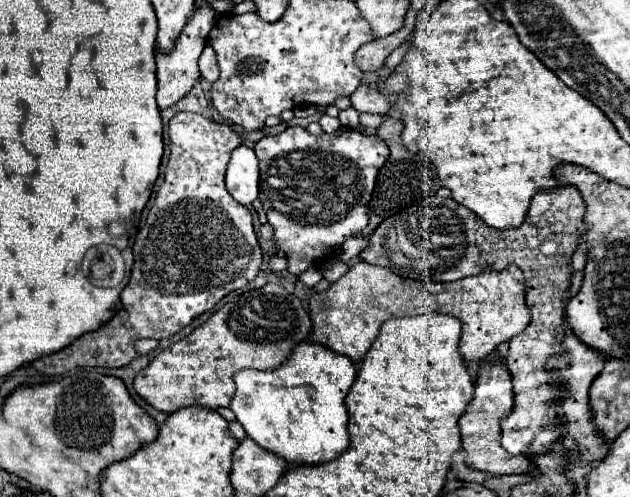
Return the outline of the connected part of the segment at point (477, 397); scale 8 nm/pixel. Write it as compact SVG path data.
M488 359L480 365L476 389L472 401L468 403L464 415L460 417L462 449L466 451L466 465L476 471L488 471L498 475L522 475L528 473L532 461L524 455L510 455L500 445L500 419L508 417L512 411L512 379L504 361Z

